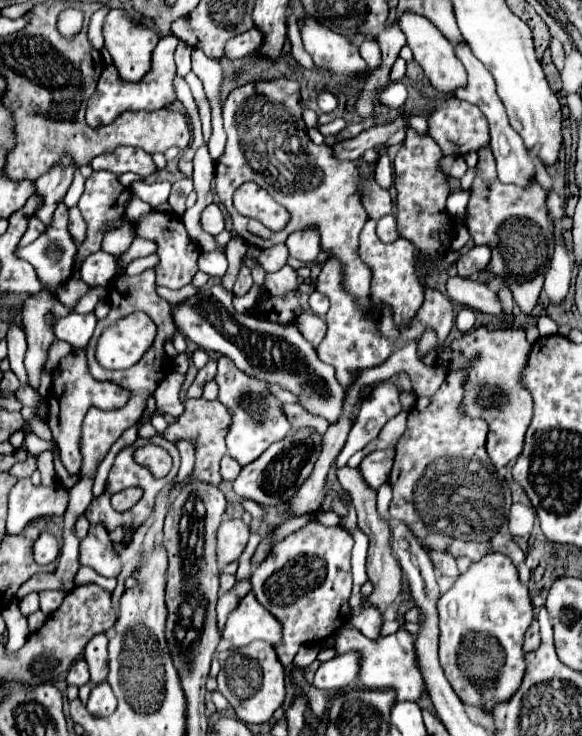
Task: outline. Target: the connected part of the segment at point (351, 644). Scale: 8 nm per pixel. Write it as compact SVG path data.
M344 625L338 630L336 654L346 654L346 652L358 652L360 654L360 672L358 672L358 682L364 688L394 688L396 690L396 700L418 700L424 692L424 680L420 670L416 668L416 654L414 654L414 636L400 628L396 634L390 634L388 638L378 638L378 642L362 636L356 632L355 628Z

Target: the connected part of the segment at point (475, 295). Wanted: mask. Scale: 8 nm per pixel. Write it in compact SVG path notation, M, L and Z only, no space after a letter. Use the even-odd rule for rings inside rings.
M454 276L454 278L448 280L446 288L448 288L448 296L452 300L456 300L458 304L468 306L472 310L488 312L488 314L494 314L494 316L502 316L502 304L500 304L498 292L494 292L486 284L474 282L470 278Z

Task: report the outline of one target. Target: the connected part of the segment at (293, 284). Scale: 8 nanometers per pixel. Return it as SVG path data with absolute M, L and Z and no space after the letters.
M284 266L282 270L274 274L266 274L266 288L274 296L286 296L288 292L298 290L298 276L290 266Z

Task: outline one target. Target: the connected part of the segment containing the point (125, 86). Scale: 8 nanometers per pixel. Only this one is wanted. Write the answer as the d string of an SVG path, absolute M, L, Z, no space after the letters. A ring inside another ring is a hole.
M172 32L162 36L158 42L154 54L152 54L152 68L150 72L140 80L140 82L124 82L116 67L111 64L107 65L98 80L96 94L88 102L86 110L86 120L90 126L100 126L100 124L110 124L120 112L124 110L162 110L170 104L176 102L176 90L174 90L174 78L176 78L176 64L174 61L174 50L178 46L180 38L176 38Z

